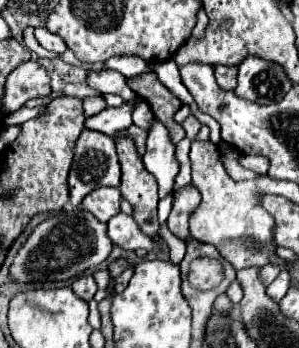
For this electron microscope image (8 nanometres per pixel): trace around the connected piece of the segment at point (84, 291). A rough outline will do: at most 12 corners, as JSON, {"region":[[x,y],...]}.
{"region":[[80,275],[72,289],[80,299],[90,301],[96,293],[92,275]]}

